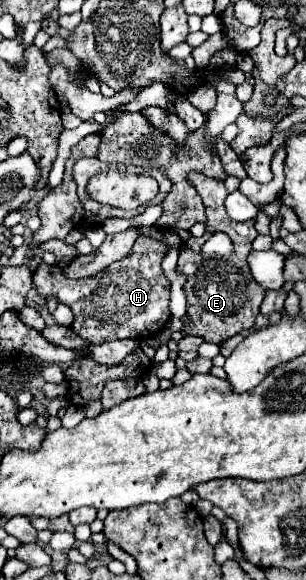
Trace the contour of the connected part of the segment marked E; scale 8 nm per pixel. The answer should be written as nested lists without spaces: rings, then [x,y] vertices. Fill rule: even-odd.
[[[191,172],[191,180],[197,186],[197,192],[201,194],[206,208],[205,238],[209,238],[213,232],[225,232],[233,242],[233,252],[227,258],[219,258],[217,264],[205,264],[205,266],[195,264],[193,270],[177,270],[177,272],[185,274],[187,278],[183,284],[183,292],[187,298],[187,318],[193,322],[193,334],[205,338],[207,342],[221,344],[255,324],[255,316],[259,314],[259,306],[265,298],[265,290],[255,282],[247,266],[247,256],[251,252],[251,242],[257,238],[257,230],[255,230],[255,220],[245,220],[245,222],[229,220],[224,206],[229,193],[221,180],[207,178],[203,174],[199,176],[195,172]]]

